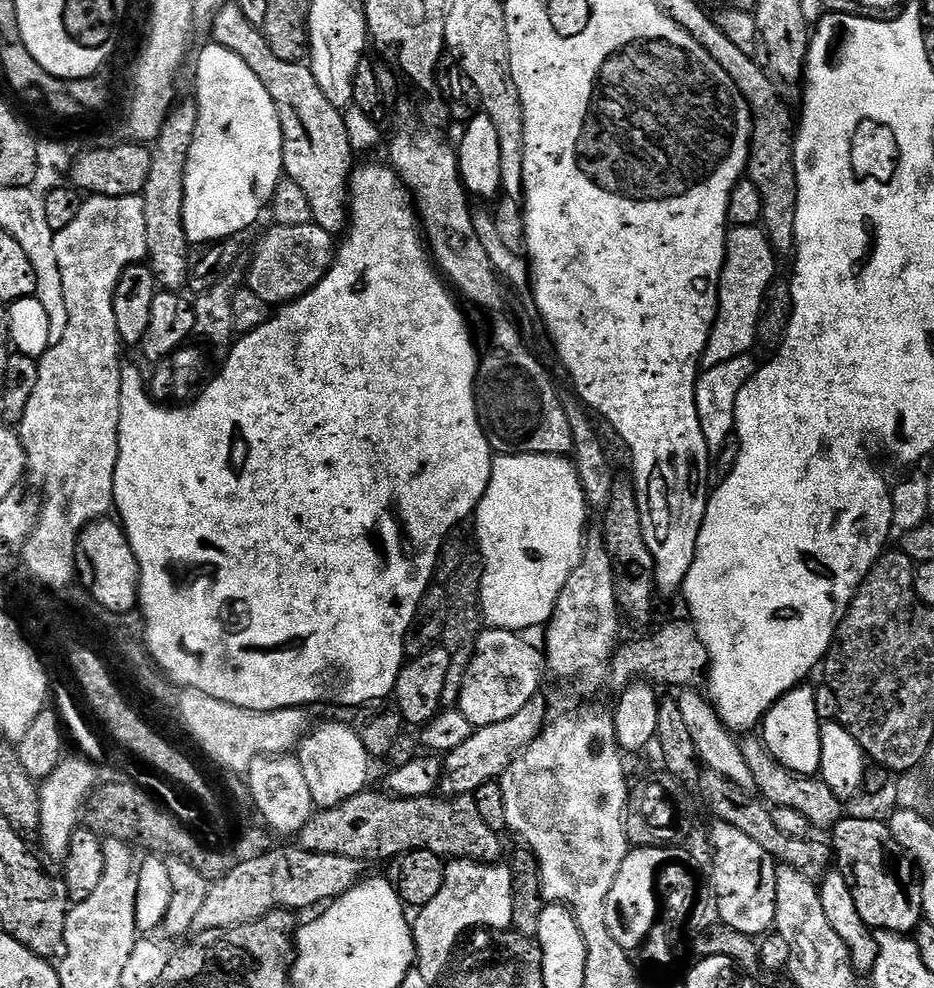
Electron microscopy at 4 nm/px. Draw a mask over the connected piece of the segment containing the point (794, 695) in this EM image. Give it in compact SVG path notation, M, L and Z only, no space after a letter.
M801 686L790 690L764 715L762 721L762 739L769 754L782 766L800 776L816 776L822 762L822 721L818 718L818 710L814 710L816 688L808 687Z

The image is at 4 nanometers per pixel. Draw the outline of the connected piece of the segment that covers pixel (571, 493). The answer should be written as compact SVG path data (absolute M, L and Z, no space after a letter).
M522 454L521 456L497 455L492 462L492 473L490 482L486 486L486 494L480 500L474 513L476 520L476 540L480 543L479 559L482 561L483 572L481 574L481 610L483 612L483 623L489 628L504 628L507 632L517 634L523 633L523 628L536 628L547 625L552 617L554 606L558 602L558 594L562 594L562 586L574 574L574 570L580 565L580 560L584 556L584 545L586 543L586 531L584 523L588 520L590 509L584 502L582 486L576 473L575 463L571 459L563 456L543 456L542 454Z

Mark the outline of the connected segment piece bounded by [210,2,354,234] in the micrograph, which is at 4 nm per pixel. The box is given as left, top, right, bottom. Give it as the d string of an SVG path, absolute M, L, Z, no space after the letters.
M225 2L221 6L212 20L210 31L215 44L226 46L226 50L238 54L238 58L258 74L258 82L266 86L266 94L270 94L282 126L284 176L298 182L298 187L306 193L313 221L322 226L322 230L343 233L348 223L350 181L354 171L354 153L346 134L343 111L322 94L311 67L304 62L282 62L282 58L270 50L270 42L266 42L263 31L250 26L246 14L242 14L234 2Z

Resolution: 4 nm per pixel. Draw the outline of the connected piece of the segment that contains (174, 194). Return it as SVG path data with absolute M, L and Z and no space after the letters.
M188 98L177 106L176 113L174 108L165 119L152 148L150 178L146 178L142 193L146 210L146 263L151 268L157 285L170 292L180 292L187 285L190 271L190 245L184 229L184 183L190 146L194 146L199 109L195 99Z

